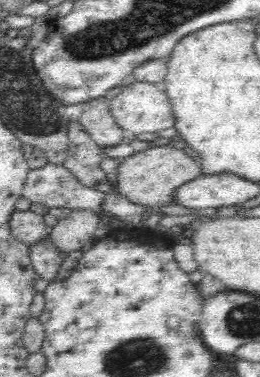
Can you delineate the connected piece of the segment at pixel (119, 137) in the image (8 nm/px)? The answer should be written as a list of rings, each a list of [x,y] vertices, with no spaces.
[[[106,98],[94,99],[87,103],[78,122],[84,127],[88,136],[100,149],[116,148],[127,135],[113,119]]]

